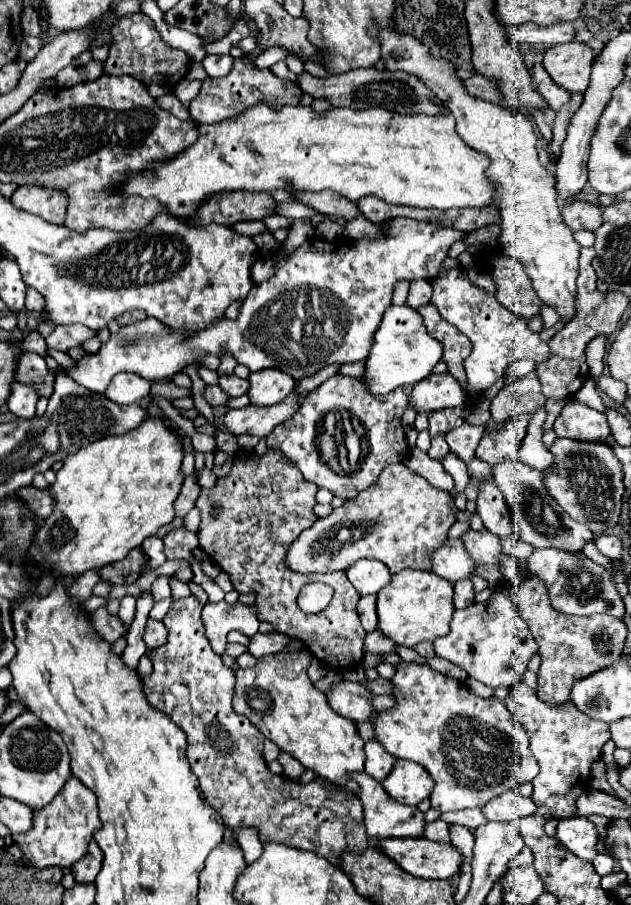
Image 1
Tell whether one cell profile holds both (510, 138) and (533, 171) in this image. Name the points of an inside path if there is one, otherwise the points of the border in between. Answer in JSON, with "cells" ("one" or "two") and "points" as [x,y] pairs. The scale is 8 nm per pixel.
{"cells":"one","points":[[526,152]]}

